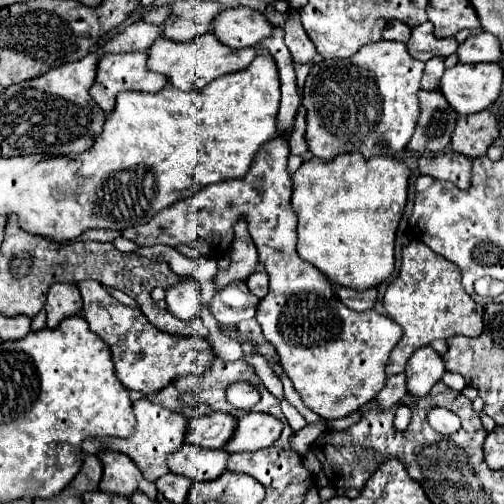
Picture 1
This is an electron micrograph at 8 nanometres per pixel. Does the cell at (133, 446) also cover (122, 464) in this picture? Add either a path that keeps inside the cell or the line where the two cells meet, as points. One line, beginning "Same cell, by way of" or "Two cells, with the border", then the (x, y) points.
Two cells, with the border (96, 455), (102, 450), (125, 453), (142, 471), (145, 479), (155, 482)

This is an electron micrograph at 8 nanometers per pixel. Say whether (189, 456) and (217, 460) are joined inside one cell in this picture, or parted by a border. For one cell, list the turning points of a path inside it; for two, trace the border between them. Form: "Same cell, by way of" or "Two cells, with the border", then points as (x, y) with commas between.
Same cell, by way of (203, 463)

